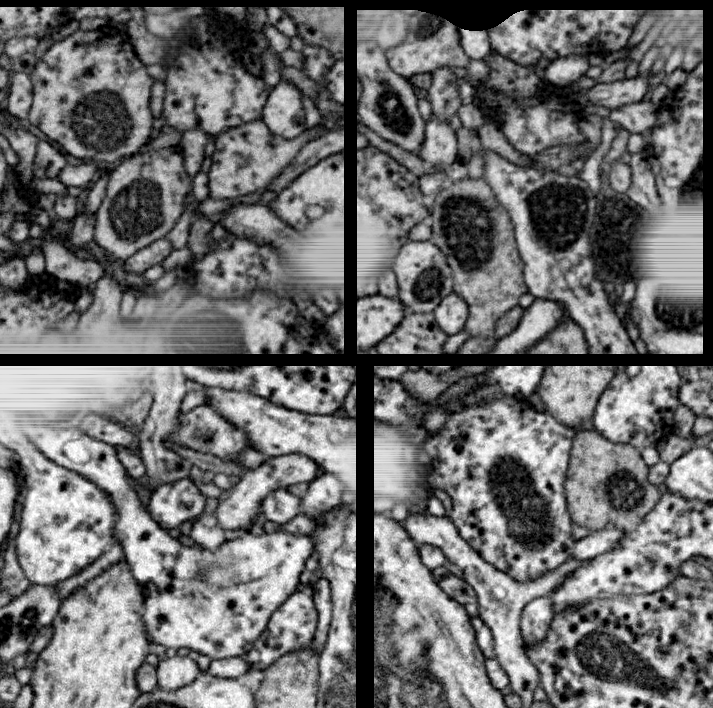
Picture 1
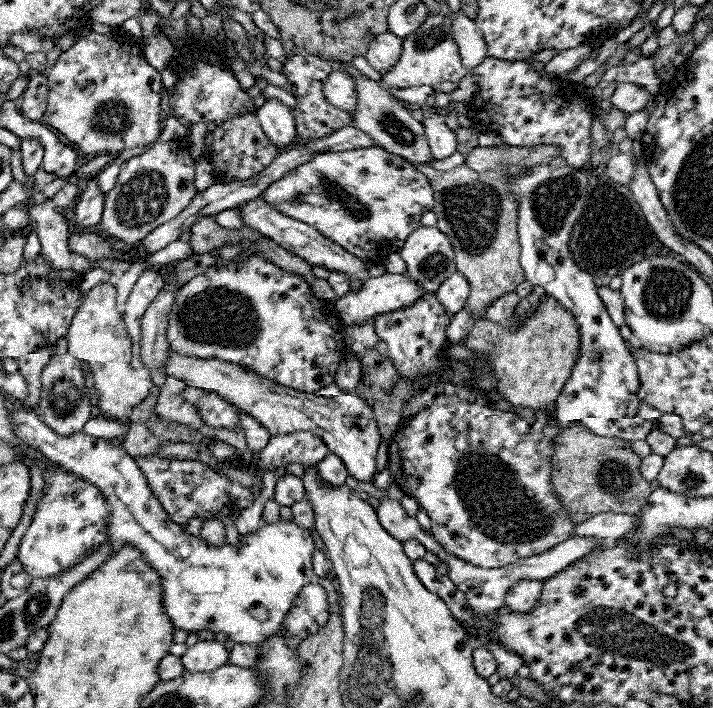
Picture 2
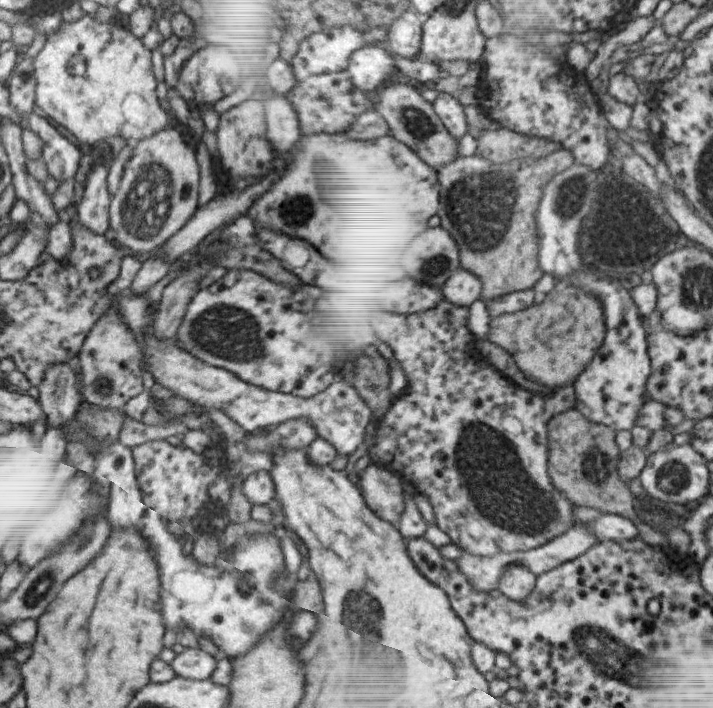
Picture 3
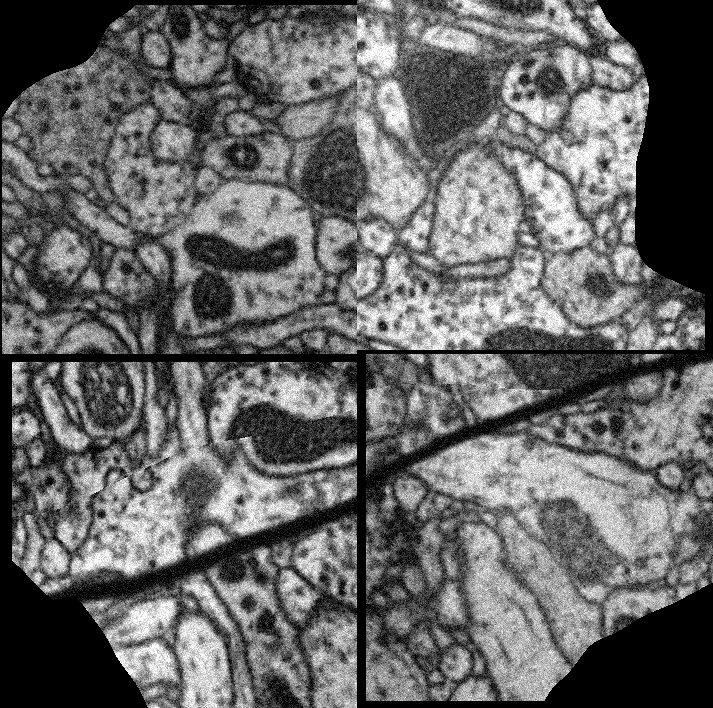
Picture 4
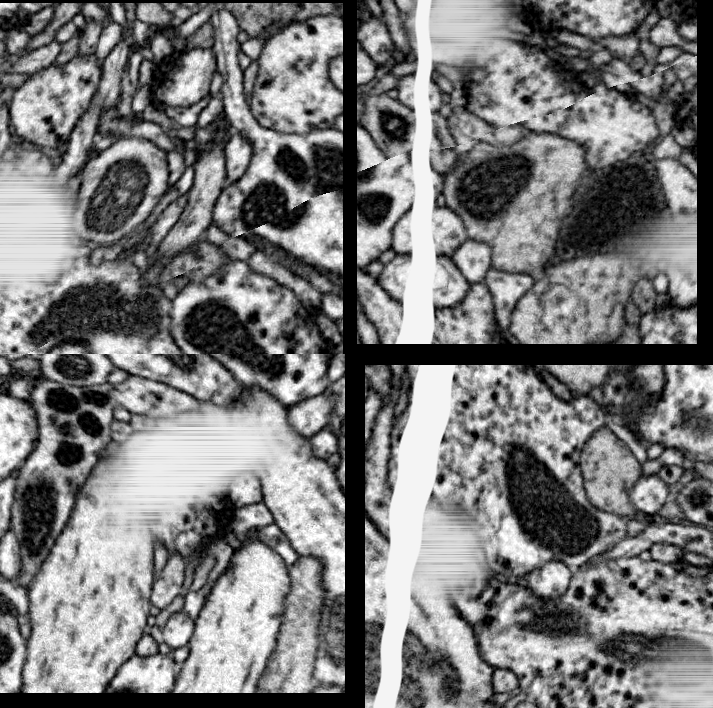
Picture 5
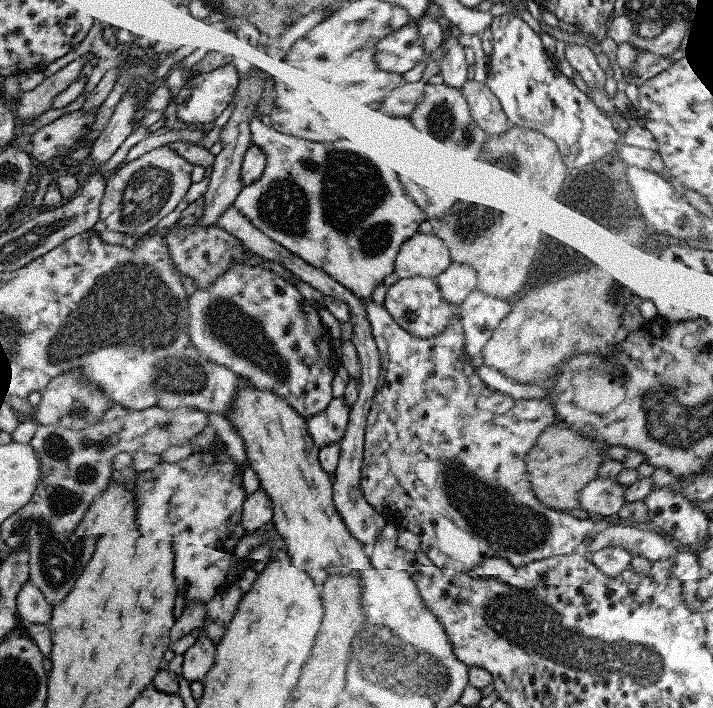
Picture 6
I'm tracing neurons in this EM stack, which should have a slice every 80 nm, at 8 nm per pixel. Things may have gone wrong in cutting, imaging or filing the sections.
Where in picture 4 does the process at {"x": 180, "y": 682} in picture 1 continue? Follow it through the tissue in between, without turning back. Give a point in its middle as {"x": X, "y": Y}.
{"x": 456, "y": 664}

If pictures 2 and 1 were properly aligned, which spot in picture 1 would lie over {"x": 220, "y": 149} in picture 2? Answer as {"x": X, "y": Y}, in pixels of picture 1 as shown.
{"x": 221, "y": 155}

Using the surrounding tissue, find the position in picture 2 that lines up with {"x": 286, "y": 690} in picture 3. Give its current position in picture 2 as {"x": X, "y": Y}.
{"x": 296, "y": 673}

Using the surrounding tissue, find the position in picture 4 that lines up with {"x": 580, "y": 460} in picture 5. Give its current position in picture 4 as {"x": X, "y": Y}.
{"x": 549, "y": 299}

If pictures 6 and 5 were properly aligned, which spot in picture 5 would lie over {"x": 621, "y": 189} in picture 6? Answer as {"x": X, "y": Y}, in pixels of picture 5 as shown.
{"x": 654, "y": 188}

